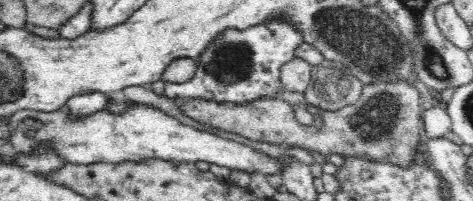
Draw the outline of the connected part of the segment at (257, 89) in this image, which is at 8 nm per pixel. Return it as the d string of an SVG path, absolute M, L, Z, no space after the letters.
M265 21L242 31L227 29L196 58L195 76L181 84L165 83L165 97L173 100L199 98L219 103L278 99L285 92L280 68L296 57L295 48L301 43L301 33L283 21Z

